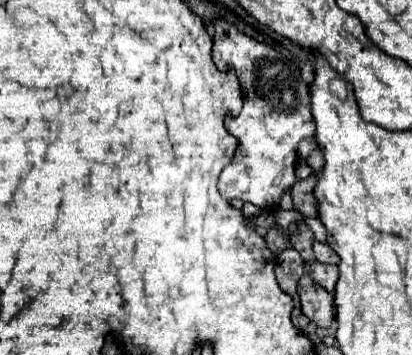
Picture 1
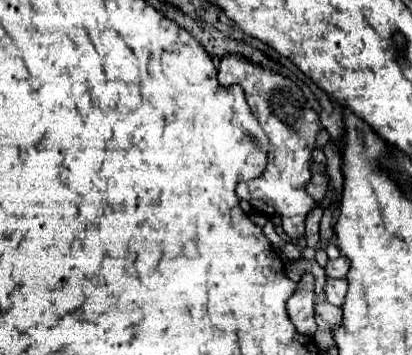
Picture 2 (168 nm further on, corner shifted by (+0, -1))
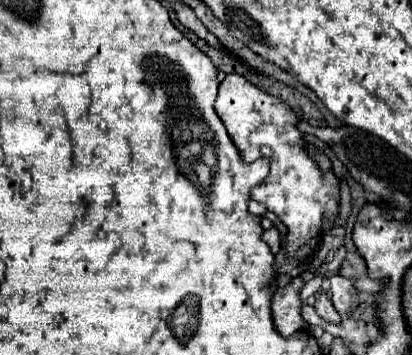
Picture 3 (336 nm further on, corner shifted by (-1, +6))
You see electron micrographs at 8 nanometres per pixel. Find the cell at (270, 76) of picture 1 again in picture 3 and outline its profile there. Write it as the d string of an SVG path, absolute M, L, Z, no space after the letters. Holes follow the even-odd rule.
M235 72L227 74L219 84L215 110L223 120L229 136L241 150L245 162L261 158L261 146L269 146L273 150L271 170L263 184L253 186L251 198L263 202L267 210L289 228L289 234L281 244L287 250L287 256L301 262L311 260L321 240L321 220L333 220L337 216L339 182L331 172L321 174L317 164L307 156L305 134L299 130L301 116L285 100L267 94L263 88Z

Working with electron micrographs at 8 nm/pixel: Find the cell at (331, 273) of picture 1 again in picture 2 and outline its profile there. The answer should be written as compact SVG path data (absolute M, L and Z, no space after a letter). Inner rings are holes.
M328 277L326 281L326 301L340 307L344 303L344 295L346 295L346 279L332 279Z

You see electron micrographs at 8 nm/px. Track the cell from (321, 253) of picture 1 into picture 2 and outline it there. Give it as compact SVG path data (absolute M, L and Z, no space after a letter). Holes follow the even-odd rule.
M338 257L338 259L334 259L334 261L328 261L328 265L326 265L326 273L328 273L328 277L346 277L346 273L348 273L348 269L350 269L350 263L348 263L348 259L346 257Z

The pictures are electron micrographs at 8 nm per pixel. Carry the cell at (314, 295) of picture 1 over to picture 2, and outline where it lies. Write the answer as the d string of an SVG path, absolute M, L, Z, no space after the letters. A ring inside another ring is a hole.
M304 273L296 283L294 295L286 303L290 321L294 323L300 335L314 335L316 321L314 321L314 277Z

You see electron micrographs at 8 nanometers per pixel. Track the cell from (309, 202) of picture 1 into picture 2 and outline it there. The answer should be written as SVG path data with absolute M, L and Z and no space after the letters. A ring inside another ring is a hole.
M310 161L310 173L312 173L312 179L310 179L306 191L312 195L312 199L314 199L316 203L320 203L320 201L324 199L326 191L328 191L328 181L330 181L330 177L328 177L328 173L326 173L326 167L324 167L324 165L318 165L318 163L314 163L314 161Z

